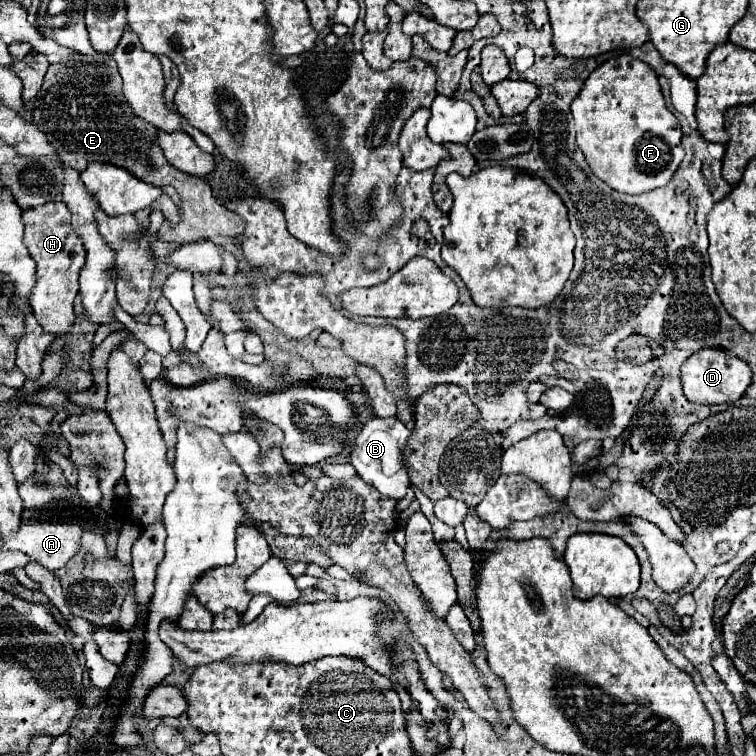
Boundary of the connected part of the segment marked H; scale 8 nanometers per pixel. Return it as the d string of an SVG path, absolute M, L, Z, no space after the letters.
M47 202L43 206L23 212L23 224L25 224L23 242L29 250L29 256L37 264L37 272L35 272L37 284L29 300L39 326L53 336L65 336L73 328L73 320L75 320L73 300L79 290L77 278L79 278L79 270L85 264L85 246L71 230L69 222L71 222L71 214L63 206L63 202Z

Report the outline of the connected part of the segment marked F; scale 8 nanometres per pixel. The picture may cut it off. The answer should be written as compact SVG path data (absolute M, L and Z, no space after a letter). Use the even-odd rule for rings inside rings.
M629 54L615 56L603 62L593 74L589 74L585 86L581 88L581 94L571 102L571 112L575 118L577 144L583 150L589 168L597 178L601 178L617 192L645 194L661 188L671 180L683 160L681 124L665 106L655 70L645 62L631 58Z

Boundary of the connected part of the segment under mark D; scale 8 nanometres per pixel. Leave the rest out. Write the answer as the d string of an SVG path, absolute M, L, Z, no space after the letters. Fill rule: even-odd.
M701 348L699 352L691 354L681 366L681 382L683 382L683 392L691 402L699 404L735 402L745 394L747 386L751 384L751 368L747 366L747 362L737 358L729 350Z

